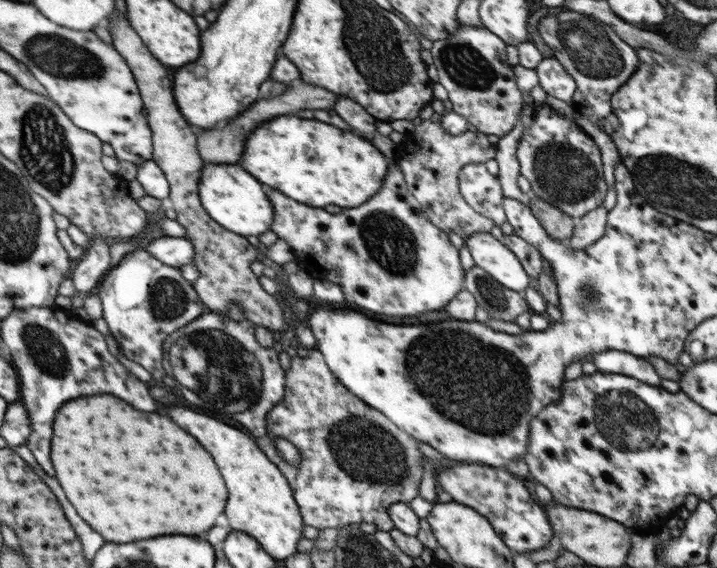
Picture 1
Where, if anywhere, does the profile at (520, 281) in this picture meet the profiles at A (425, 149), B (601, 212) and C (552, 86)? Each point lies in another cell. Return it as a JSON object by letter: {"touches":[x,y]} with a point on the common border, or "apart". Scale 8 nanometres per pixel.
{"A":{"touches":[477,232]},"B":"apart","C":"apart"}

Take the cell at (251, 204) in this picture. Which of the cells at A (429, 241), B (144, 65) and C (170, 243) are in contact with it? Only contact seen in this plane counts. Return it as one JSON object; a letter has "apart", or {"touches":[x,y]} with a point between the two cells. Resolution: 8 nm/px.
{"A":{"touches":[271,205]},"B":{"touches":[210,214]},"C":"apart"}

